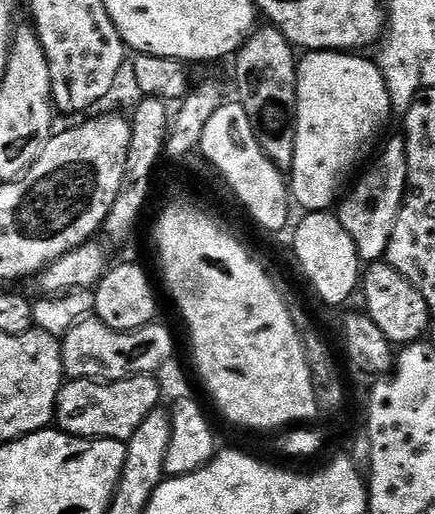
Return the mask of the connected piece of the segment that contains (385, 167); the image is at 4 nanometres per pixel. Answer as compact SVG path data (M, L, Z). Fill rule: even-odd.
M396 134L384 146L383 153L375 160L375 165L355 185L353 184L350 185L351 193L347 197L344 195L338 201L339 221L341 226L345 226L349 238L353 238L353 246L357 246L360 261L382 261L387 254L389 238L393 238L393 226L397 222L397 214L403 205L403 195L407 192L406 139Z

